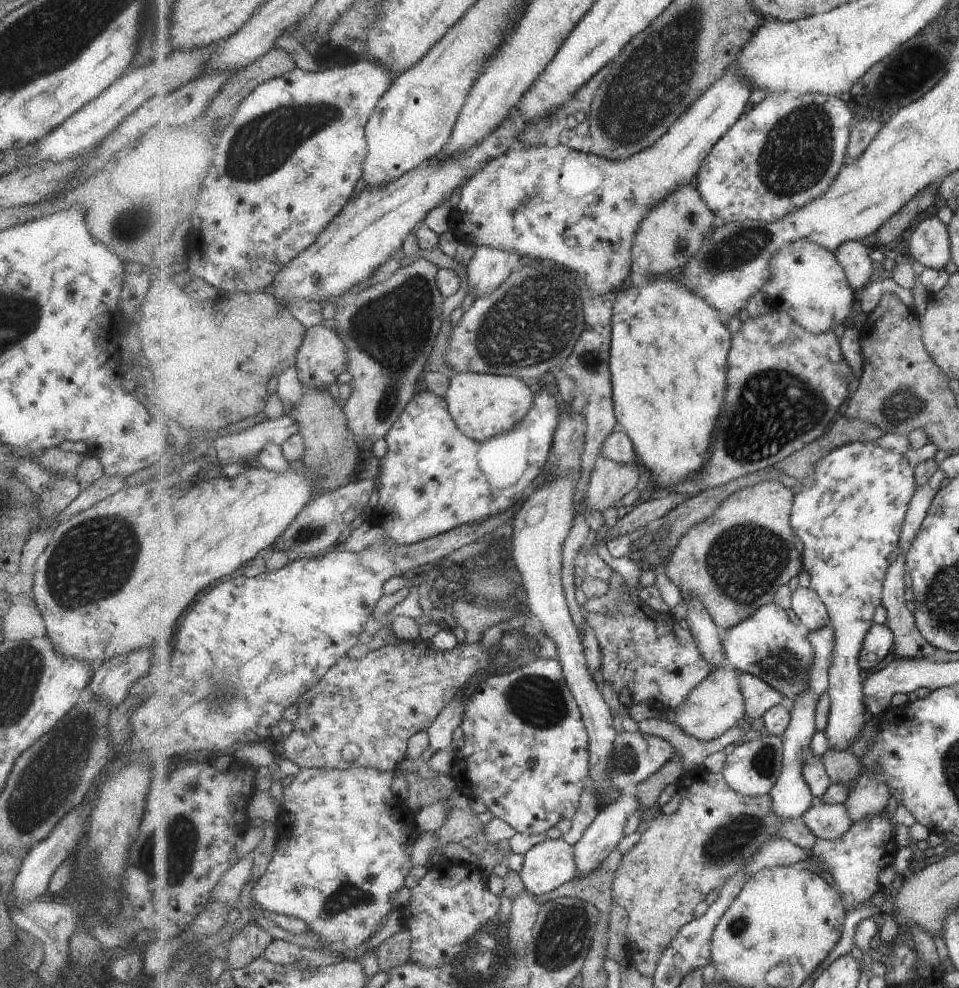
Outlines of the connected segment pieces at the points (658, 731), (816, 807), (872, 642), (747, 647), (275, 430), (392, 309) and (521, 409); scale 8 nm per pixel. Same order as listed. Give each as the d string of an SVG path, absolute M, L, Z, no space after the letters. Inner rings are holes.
M654 716L638 721L637 726L641 734L663 737L668 740L679 754L685 774L703 765L708 756L725 750L729 744L735 745L744 734L735 727L715 740L705 742L688 735L672 721L664 722Z
M814 797L813 806L803 818L817 837L828 841L836 841L845 836L854 823L844 804L830 805L819 797Z
M874 624L866 640L863 641L863 648L860 654L860 664L865 671L875 666L882 658L887 658L895 644L893 631L887 624Z
M771 603L762 606L751 618L723 633L723 648L728 656L728 666L741 673L751 673L770 683L783 694L789 709L810 686L810 673L816 654L807 635L797 630L782 606Z
M285 414L278 419L266 419L262 423L249 427L240 433L227 435L227 438L219 438L219 456L221 456L221 463L245 463L245 460L251 458L251 456L258 456L267 444L277 443L278 445L282 445L293 435L299 434L299 432L300 424L294 421L291 415Z
M418 258L414 262L405 262L385 282L377 282L358 295L349 293L343 296L343 300L333 300L341 304L337 322L343 334L343 342L346 342L350 358L348 372L352 376L350 382L352 393L343 407L348 427L359 447L369 448L373 443L381 447L387 432L393 428L393 424L402 417L406 407L414 400L415 392L419 392L417 379L423 372L427 360L430 361L443 322L441 308L446 298L438 288L438 273L437 266L426 259Z
M461 372L450 378L445 400L459 430L480 444L514 430L531 412L536 396L522 379L510 375Z

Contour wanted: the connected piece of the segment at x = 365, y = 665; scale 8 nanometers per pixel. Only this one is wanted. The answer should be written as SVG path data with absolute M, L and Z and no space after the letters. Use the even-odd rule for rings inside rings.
M405 641L398 645L385 645L376 651L370 651L370 653L359 660L345 658L339 661L337 665L331 668L330 672L322 678L322 681L308 690L299 700L297 704L299 716L293 722L294 730L282 739L284 756L298 764L303 769L337 769L347 770L353 767L373 767L380 771L397 771L398 766L405 760L405 756L408 753L408 740L415 736L418 732L428 731L430 726L438 720L442 710L457 696L460 692L469 684L469 680L477 674L486 674L489 670L493 670L491 665L491 658L495 652L495 648L485 650L481 642L476 642L469 645L457 645L457 647L451 651L442 652L436 650L433 647L431 641L423 642L419 641Z

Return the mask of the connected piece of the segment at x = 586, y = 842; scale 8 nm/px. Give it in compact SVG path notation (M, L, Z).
M624 796L600 811L594 824L585 831L575 847L576 878L582 879L597 870L623 840L625 822L640 809L634 796Z

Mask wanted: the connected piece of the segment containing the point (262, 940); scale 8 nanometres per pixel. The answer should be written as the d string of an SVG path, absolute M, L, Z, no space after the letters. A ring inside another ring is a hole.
M259 925L247 926L237 934L227 946L226 954L227 969L237 969L262 957L267 946L273 942L271 934Z

